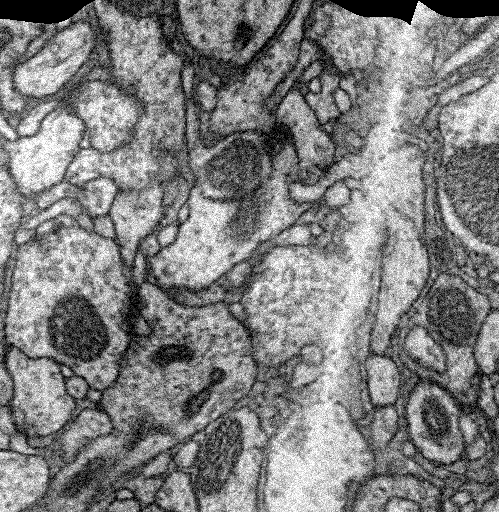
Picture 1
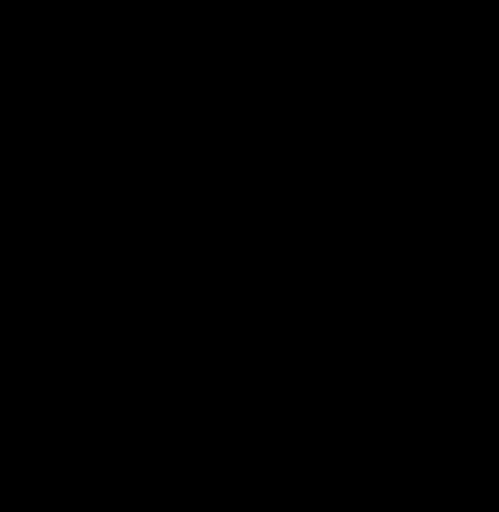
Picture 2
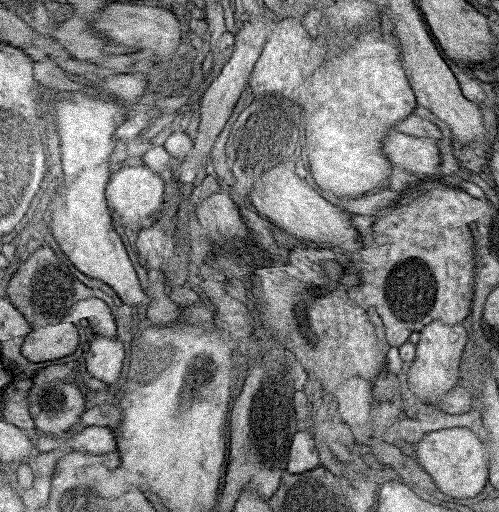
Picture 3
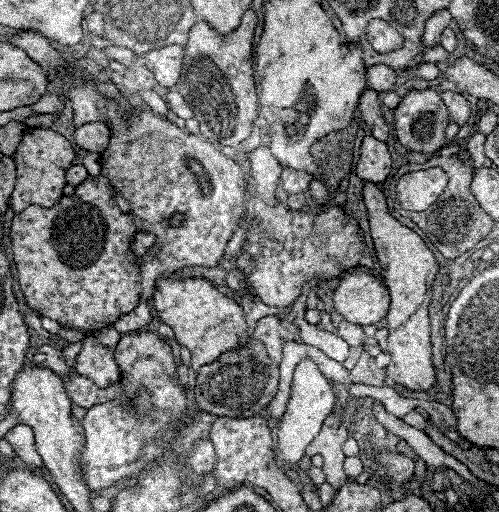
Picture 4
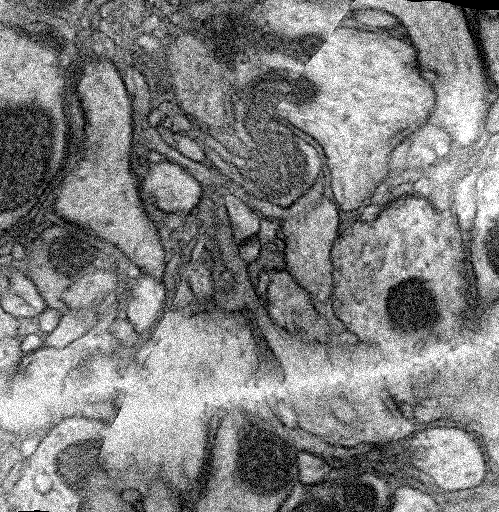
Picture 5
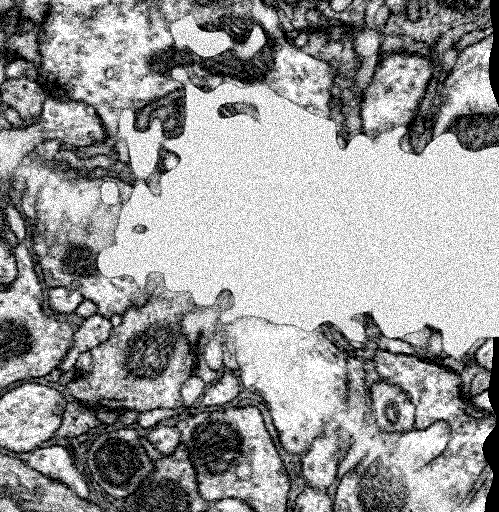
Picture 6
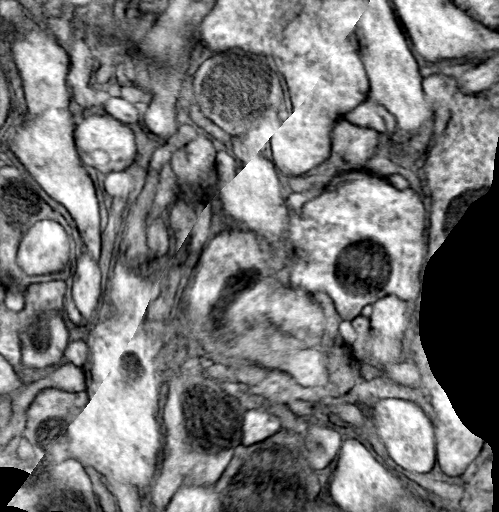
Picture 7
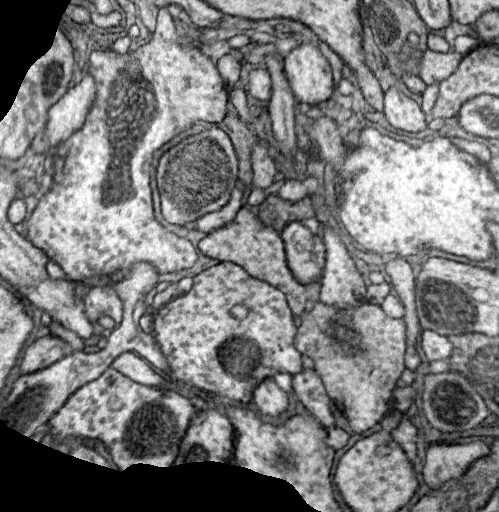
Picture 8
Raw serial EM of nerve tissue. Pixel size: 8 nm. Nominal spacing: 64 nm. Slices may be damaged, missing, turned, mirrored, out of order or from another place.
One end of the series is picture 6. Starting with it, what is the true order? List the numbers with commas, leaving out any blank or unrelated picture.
6, 8, 5, 7, 3, 4, 1

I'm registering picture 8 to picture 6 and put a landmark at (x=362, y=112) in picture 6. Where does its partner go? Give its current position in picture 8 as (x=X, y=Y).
(x=223, y=14)

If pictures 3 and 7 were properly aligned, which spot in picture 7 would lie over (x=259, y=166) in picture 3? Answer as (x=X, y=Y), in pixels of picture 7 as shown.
(x=241, y=111)

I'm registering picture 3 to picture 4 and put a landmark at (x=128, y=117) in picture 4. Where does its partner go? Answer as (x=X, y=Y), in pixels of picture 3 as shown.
(x=352, y=401)

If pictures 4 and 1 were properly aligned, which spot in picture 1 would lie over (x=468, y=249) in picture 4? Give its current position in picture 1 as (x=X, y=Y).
(x=463, y=281)

